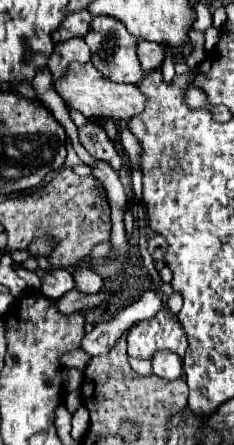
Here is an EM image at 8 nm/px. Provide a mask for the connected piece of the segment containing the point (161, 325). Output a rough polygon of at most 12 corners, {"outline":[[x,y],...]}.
{"outline":[[162,307],[128,331],[128,355],[180,357],[188,337],[178,317]]}

